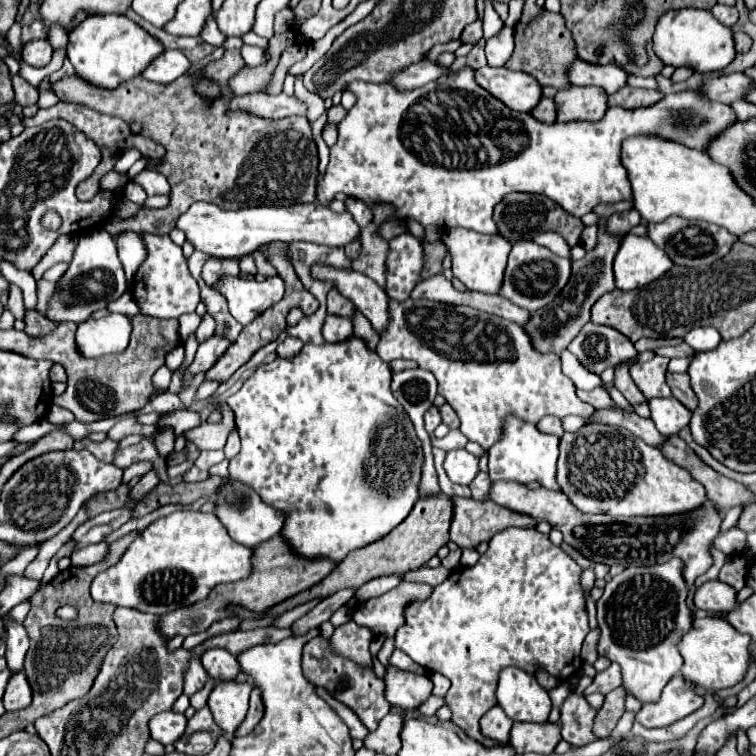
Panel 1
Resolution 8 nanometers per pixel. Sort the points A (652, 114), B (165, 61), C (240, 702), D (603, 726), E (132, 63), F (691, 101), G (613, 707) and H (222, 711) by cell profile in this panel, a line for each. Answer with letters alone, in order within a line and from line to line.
A F
B
C H
D G
E

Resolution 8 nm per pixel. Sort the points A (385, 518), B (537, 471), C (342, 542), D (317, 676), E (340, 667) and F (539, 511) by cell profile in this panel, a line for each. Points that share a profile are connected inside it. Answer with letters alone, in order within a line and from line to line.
A C
B
D E
F

